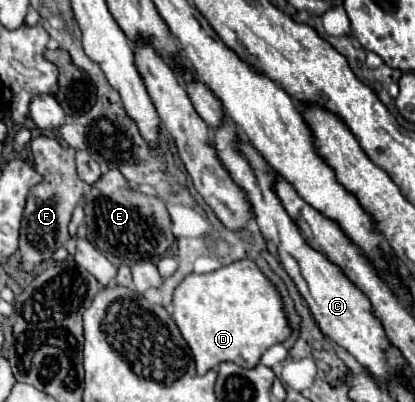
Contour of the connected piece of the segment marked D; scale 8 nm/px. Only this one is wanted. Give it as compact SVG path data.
M238 260L210 274L188 274L174 290L172 302L172 316L194 354L198 374L206 374L222 362L254 368L270 346L292 334L278 288L252 260Z

